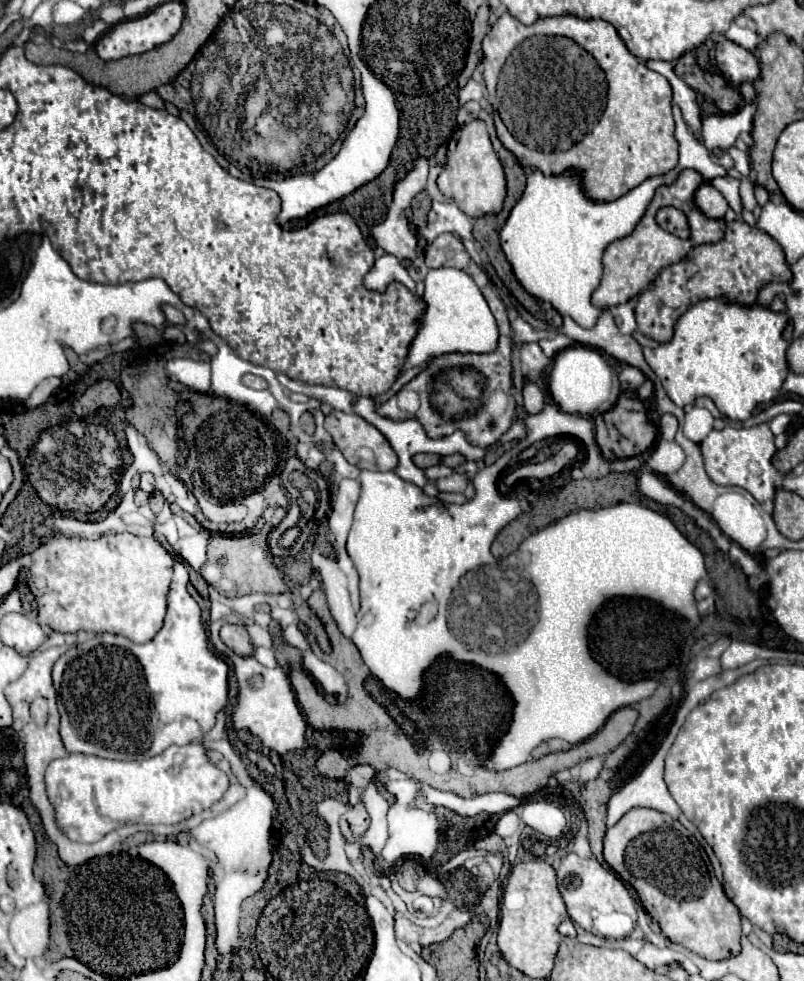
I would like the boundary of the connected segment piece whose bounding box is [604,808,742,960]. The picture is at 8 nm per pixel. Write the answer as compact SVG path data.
M632 808L612 828L606 830L604 858L610 868L636 890L644 910L660 924L662 934L670 942L680 944L706 960L726 960L740 952L740 912L724 894L722 884L710 878L698 840L678 820L658 810Z

